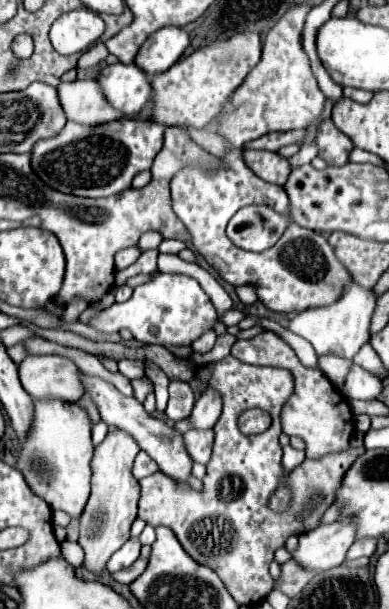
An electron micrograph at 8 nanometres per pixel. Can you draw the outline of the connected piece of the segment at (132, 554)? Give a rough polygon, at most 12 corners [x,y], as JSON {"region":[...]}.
{"region":[[130,539],[110,557],[106,571],[116,573],[140,557],[140,541]]}

